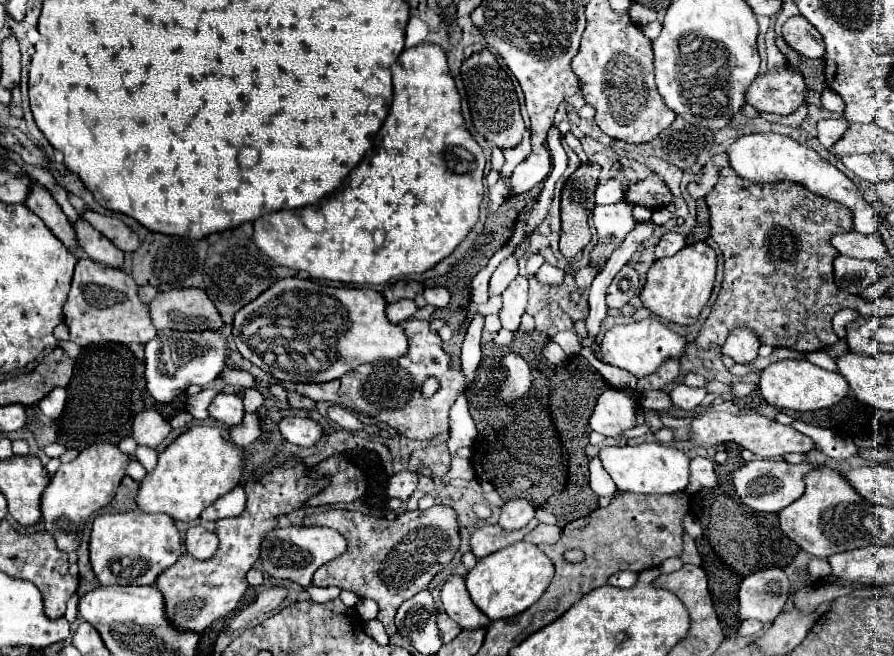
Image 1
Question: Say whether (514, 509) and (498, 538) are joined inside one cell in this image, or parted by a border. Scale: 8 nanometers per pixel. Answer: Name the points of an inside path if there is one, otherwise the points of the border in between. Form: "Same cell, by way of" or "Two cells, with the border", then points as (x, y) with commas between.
Two cells, with the border (498, 524), (499, 526), (503, 527), (503, 530), (517, 531), (526, 527), (529, 524), (529, 522), (531, 522), (531, 520), (535, 518)

